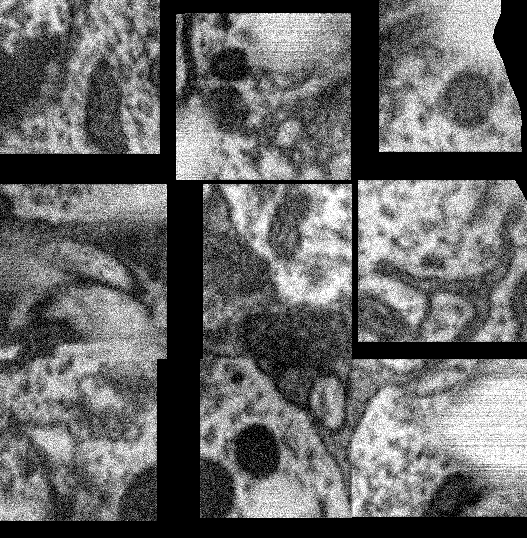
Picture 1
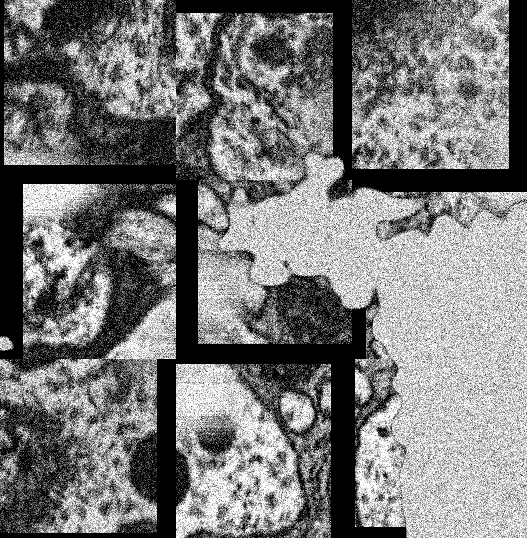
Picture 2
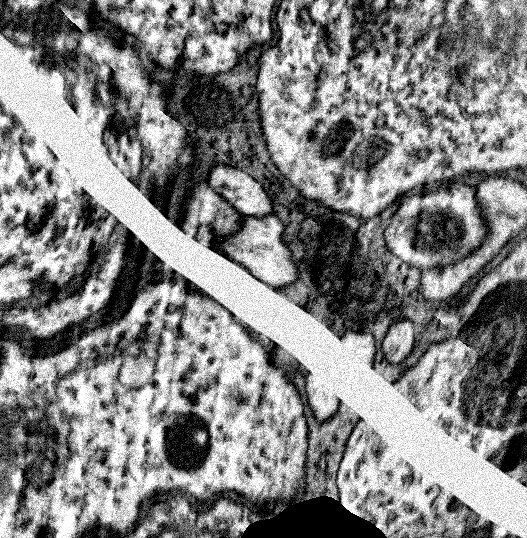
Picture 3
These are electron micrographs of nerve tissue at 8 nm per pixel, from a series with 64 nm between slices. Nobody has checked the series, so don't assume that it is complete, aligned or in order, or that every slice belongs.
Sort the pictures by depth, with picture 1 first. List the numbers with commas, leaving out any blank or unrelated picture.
1, 2, 3

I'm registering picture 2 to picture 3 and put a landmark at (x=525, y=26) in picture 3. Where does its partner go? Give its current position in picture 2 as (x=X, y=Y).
(x=475, y=113)

